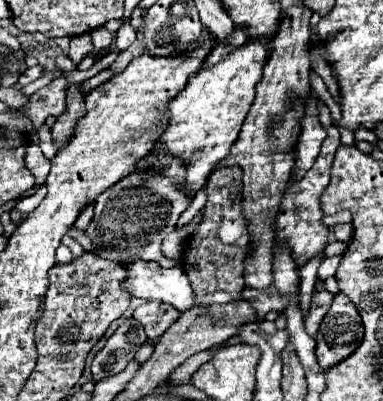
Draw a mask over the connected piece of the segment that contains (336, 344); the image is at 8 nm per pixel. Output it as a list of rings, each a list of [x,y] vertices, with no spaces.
[[[338,292],[316,334],[316,358],[322,368],[338,364],[362,342],[364,326],[350,298]]]

